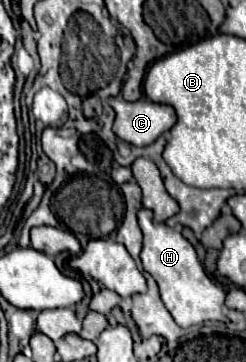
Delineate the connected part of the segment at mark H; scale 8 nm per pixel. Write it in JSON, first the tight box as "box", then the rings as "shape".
{"box":[138,209,226,327],"shape":[[[150,209],[138,211],[138,223],[144,233],[144,247],[140,253],[144,269],[156,279],[160,287],[160,297],[170,311],[172,319],[180,327],[192,327],[204,321],[226,321],[222,311],[224,305],[223,287],[206,275],[201,261],[196,257],[194,247],[184,239],[184,235],[166,223],[154,223]]]}

